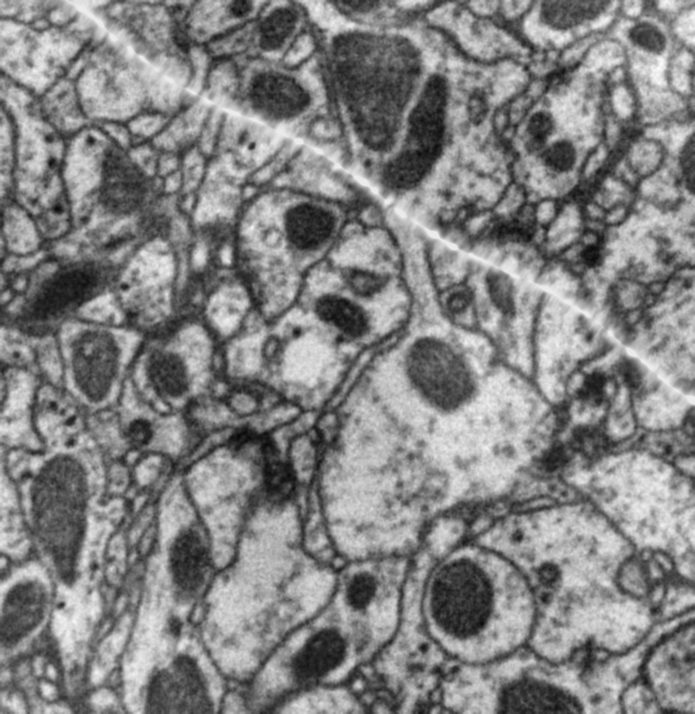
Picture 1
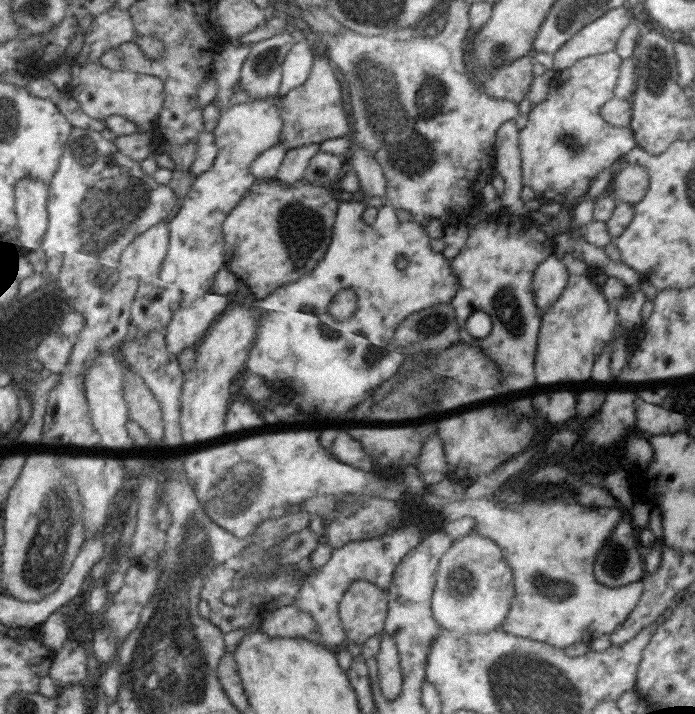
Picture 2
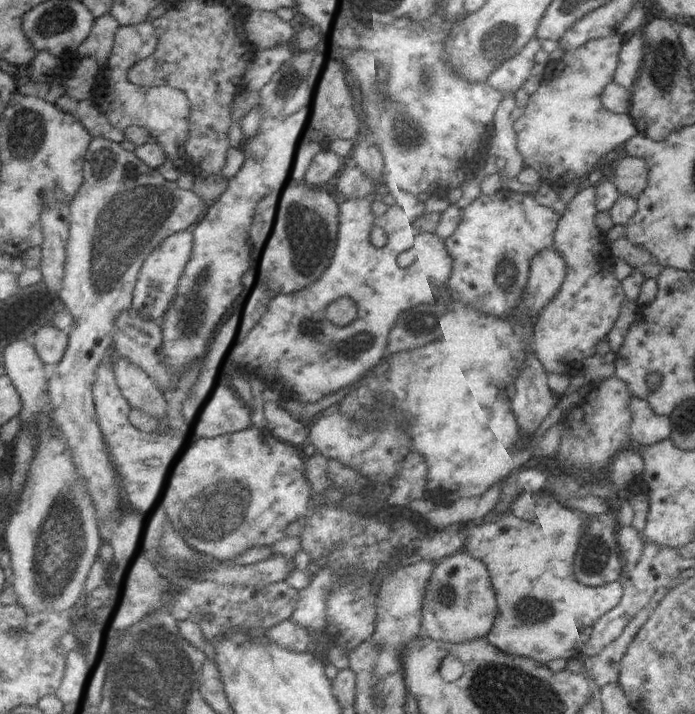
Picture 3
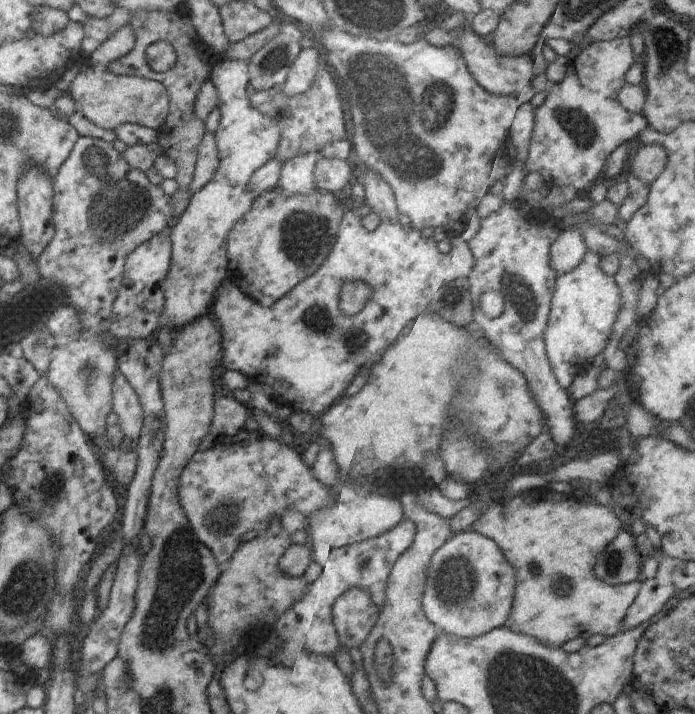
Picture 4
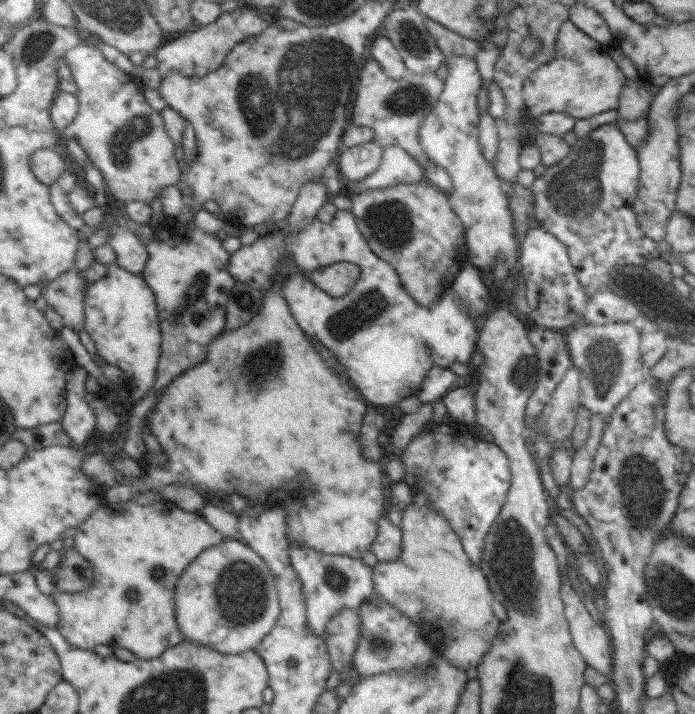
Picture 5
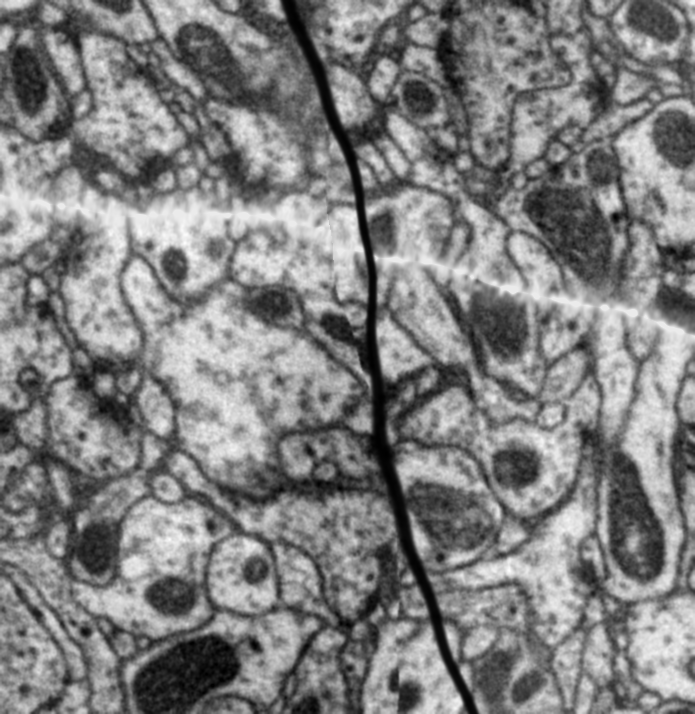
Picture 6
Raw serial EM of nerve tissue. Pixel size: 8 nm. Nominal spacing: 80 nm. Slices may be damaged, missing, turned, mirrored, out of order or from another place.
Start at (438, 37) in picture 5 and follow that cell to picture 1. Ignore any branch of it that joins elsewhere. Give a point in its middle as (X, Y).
(237, 42)

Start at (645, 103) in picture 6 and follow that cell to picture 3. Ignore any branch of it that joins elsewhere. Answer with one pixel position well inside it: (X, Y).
(87, 112)

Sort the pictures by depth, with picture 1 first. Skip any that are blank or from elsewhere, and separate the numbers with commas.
1, 5, 4, 2, 3, 6

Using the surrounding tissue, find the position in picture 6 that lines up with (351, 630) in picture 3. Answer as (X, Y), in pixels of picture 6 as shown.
(348, 607)

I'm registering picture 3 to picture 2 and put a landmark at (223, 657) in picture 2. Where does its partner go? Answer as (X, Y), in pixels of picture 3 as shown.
(208, 673)

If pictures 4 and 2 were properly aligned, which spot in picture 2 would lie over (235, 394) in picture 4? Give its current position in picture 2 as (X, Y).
(252, 403)

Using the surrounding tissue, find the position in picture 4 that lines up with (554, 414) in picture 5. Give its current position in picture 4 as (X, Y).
(136, 424)

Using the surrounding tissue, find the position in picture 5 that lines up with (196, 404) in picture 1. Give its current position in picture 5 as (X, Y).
(505, 400)

